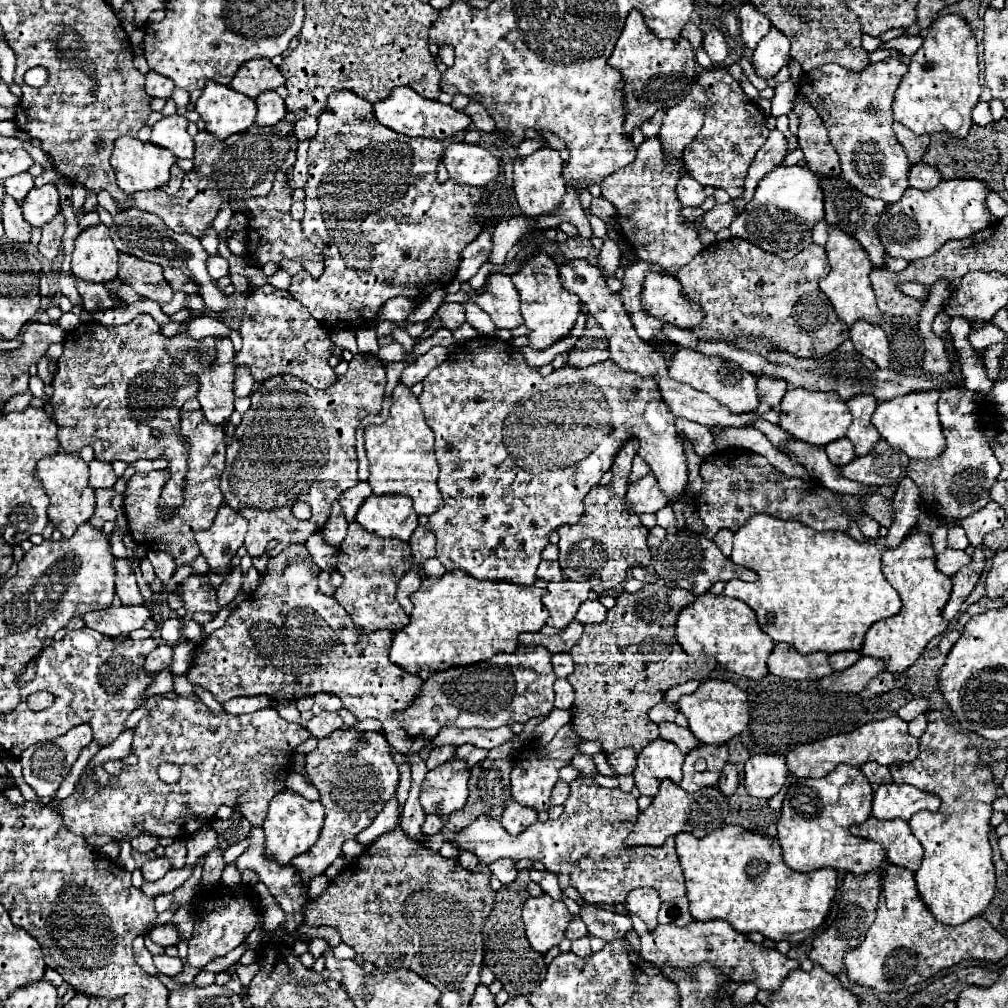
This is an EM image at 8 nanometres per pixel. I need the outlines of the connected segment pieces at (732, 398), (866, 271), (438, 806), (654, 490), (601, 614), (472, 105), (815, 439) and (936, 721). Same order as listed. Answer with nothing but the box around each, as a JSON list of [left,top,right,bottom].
[[669,348,759,414],[819,226,881,326],[421,758,469,816],[625,474,669,514],[575,600,607,624],[465,100,495,133],[779,388,851,446],[889,712,997,926]]

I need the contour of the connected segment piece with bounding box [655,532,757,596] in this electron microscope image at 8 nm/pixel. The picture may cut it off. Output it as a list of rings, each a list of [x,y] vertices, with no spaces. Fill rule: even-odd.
[[[677,532],[677,534],[667,534],[663,544],[657,550],[655,556],[655,572],[657,576],[669,586],[669,588],[685,588],[691,590],[695,596],[705,594],[715,582],[723,580],[745,580],[745,582],[755,582],[757,574],[749,568],[735,566],[729,558],[721,554],[721,550],[715,546],[715,542],[707,540],[703,534],[695,532]]]

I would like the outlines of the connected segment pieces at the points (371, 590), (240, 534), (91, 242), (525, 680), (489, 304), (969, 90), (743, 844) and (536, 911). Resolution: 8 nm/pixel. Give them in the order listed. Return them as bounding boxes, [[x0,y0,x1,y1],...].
[[335,522,411,632],[195,504,247,574],[71,224,119,282],[395,646,555,740],[443,272,523,328],[893,14,979,138],[675,826,837,943],[522,894,573,954]]

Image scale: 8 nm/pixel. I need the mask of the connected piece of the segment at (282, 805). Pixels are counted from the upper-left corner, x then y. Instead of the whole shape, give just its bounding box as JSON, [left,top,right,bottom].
[263,790,323,866]

